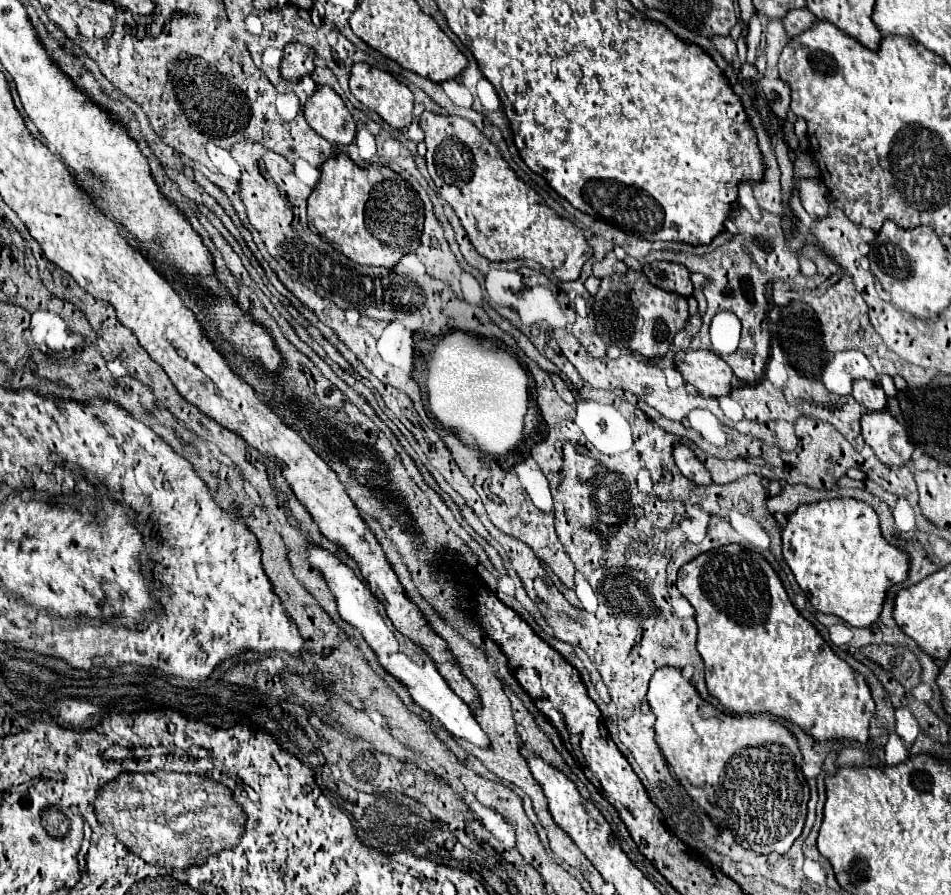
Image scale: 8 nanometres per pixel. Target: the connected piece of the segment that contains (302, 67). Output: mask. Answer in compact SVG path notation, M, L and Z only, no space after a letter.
M292 41L284 47L284 57L280 65L280 73L288 81L298 81L304 75L310 75L314 71L314 49L308 45L302 45L298 41Z

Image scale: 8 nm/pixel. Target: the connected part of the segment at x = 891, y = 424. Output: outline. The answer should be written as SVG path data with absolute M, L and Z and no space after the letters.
M886 411L862 417L862 437L888 467L902 467L914 451L906 429Z

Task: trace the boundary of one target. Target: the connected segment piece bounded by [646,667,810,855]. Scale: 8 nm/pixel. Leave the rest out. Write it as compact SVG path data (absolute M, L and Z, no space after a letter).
M660 667L648 689L648 703L656 715L656 743L668 765L674 769L680 785L688 795L716 821L720 831L730 831L736 841L756 853L786 853L802 833L806 821L806 805L810 799L808 783L802 775L802 755L796 735L780 721L768 715L726 715L704 701L696 687L674 667Z

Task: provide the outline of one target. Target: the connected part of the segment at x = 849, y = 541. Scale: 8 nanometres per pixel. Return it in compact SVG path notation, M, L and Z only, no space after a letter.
M830 499L798 507L794 515L788 517L782 529L782 553L790 565L798 585L810 597L810 603L822 611L844 619L852 627L868 627L878 621L886 591L908 579L910 555L894 545L890 545L880 533L878 515L868 503L854 499Z

